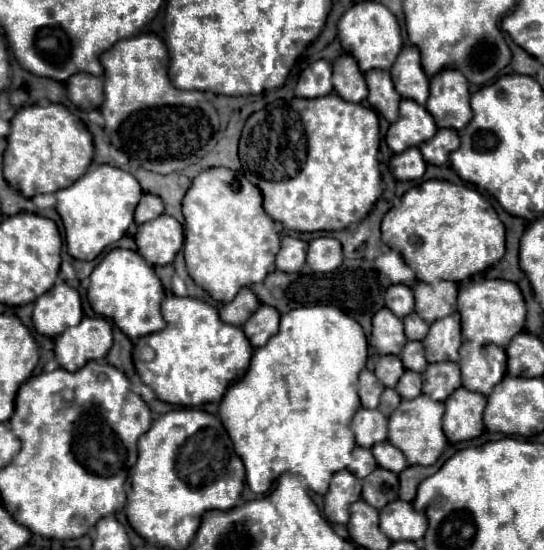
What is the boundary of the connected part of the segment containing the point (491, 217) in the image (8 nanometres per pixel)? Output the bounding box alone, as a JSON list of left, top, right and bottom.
[381,179,506,283]

